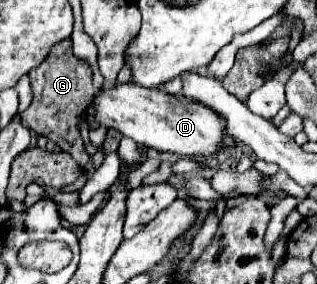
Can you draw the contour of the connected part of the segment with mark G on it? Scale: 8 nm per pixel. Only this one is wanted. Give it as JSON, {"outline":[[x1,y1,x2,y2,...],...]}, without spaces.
{"outline":[[67,38,51,50,47,60,41,66,37,66,29,74,29,78,31,78,31,86,33,86,35,96,33,96,31,106,21,114,21,120,33,132,53,140,63,152,69,152,75,158,75,162,79,162,79,166,85,166,89,156,83,148,83,140,81,140,79,128,77,128,77,120,79,120,81,112,95,98,95,88,91,84,89,66,83,60,73,56,71,40]]}

